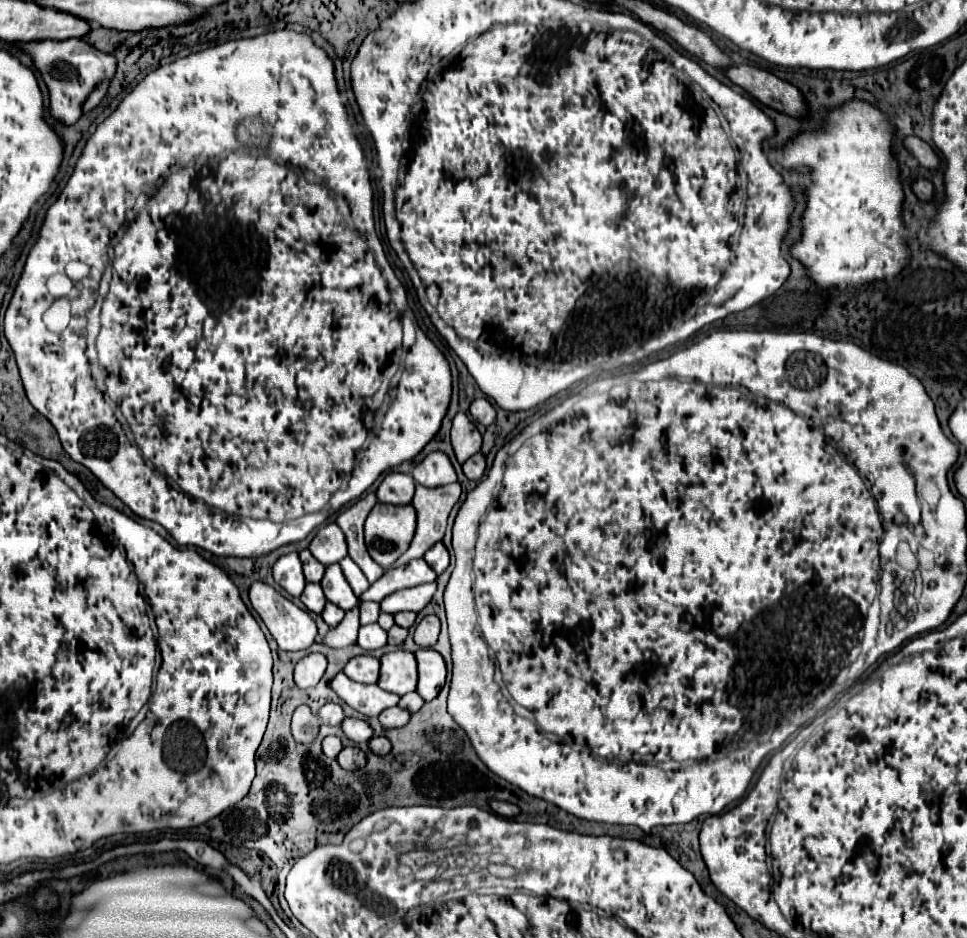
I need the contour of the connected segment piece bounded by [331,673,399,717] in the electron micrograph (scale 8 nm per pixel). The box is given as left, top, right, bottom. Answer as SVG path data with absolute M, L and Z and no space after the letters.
M339 673L333 679L331 687L349 707L365 717L377 717L381 711L399 703L399 695L383 691L377 685L359 685L357 681L351 681L345 673Z

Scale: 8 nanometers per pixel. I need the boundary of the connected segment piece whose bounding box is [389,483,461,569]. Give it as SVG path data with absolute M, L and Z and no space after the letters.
M451 483L451 485L435 487L435 489L417 485L415 497L411 501L411 505L417 511L415 537L413 537L409 549L389 569L405 565L415 557L423 557L431 545L435 545L437 541L443 539L445 527L447 527L447 517L449 517L453 505L459 501L459 497L461 497L459 483Z

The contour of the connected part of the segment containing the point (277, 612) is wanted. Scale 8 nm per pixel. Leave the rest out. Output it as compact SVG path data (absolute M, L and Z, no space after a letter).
M257 581L249 589L249 599L251 599L253 609L259 613L259 617L267 625L269 633L273 635L273 639L277 641L277 645L283 651L303 651L303 649L309 649L315 643L315 637L317 637L315 621L309 617L307 611L303 611L297 605L293 605L287 597L277 593L273 587Z

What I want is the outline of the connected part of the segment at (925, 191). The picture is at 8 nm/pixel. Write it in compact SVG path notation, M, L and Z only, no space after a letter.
M917 179L917 183L913 185L913 191L917 193L917 197L921 201L933 201L933 195L935 195L935 187L931 181L927 179Z

